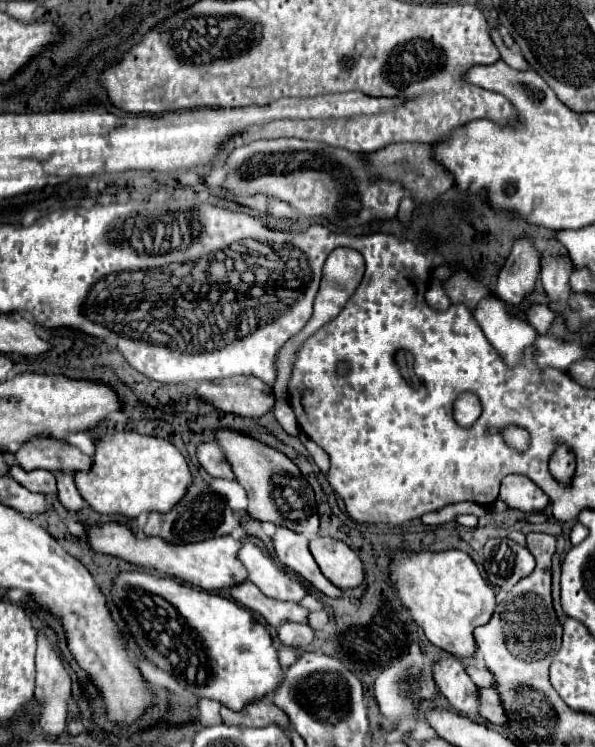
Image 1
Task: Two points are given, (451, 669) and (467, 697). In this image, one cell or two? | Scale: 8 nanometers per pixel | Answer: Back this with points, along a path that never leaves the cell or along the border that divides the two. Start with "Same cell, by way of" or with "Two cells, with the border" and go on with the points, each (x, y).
Same cell, by way of (456, 686), (461, 707), (467, 704)

